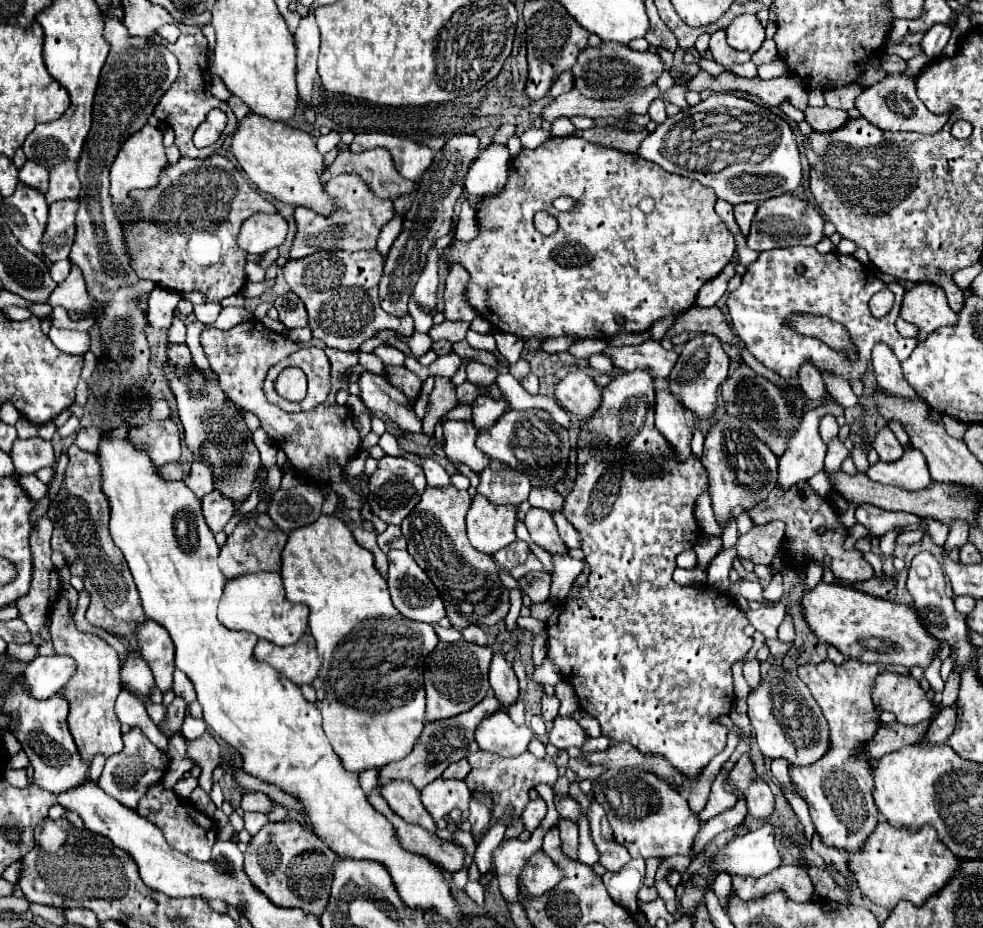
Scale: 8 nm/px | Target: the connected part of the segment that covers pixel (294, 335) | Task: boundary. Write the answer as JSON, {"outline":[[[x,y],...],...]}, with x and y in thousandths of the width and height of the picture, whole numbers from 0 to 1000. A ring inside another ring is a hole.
{"outline":[[[313,351],[301,353],[301,356],[291,356],[289,360],[291,360],[295,366],[299,366],[299,369],[313,369],[313,366],[317,364],[317,358],[315,358]]]}

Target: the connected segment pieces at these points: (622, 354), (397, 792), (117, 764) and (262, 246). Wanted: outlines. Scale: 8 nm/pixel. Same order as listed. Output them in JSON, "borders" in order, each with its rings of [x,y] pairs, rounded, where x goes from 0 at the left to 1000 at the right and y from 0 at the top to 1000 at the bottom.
{"borders":[[[[659,366],[649,373],[633,373],[633,375],[619,373],[612,381],[623,386],[623,392],[637,401],[649,397],[661,397],[665,407],[678,407],[690,386],[686,377],[675,377],[671,369],[665,366]]],[[[401,841],[401,843],[389,845],[387,847],[387,856],[395,864],[395,869],[397,869],[397,873],[401,877],[411,881],[413,886],[427,888],[433,894],[444,897],[444,888],[439,886],[437,877],[431,873],[431,869],[427,864],[427,853],[419,845]]],[[[134,782],[132,789],[126,791],[126,808],[122,813],[114,813],[108,819],[108,825],[104,830],[104,836],[100,841],[100,847],[114,860],[118,860],[122,866],[130,869],[132,873],[138,873],[142,860],[151,853],[153,847],[161,845],[173,823],[173,817],[169,810],[161,808],[140,782]]],[[[260,228],[246,241],[244,248],[244,267],[252,269],[254,274],[267,274],[275,267],[283,267],[293,250],[291,237],[281,231]]]]}

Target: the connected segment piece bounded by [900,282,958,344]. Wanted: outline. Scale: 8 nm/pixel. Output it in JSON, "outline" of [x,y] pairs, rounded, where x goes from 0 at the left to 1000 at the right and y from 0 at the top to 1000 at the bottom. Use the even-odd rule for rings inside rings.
{"outline":[[[942,304],[922,315],[916,341],[934,353],[934,371],[940,369],[952,353],[975,347],[975,338],[964,330],[960,315]]]}

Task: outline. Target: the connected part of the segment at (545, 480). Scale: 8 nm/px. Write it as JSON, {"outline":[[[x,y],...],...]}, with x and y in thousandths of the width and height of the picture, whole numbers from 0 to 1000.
{"outline":[[[517,440],[511,450],[498,461],[486,466],[484,481],[501,496],[509,496],[519,504],[537,513],[541,526],[564,526],[578,506],[580,470],[578,463],[564,455],[564,450],[549,440],[521,442]]]}

